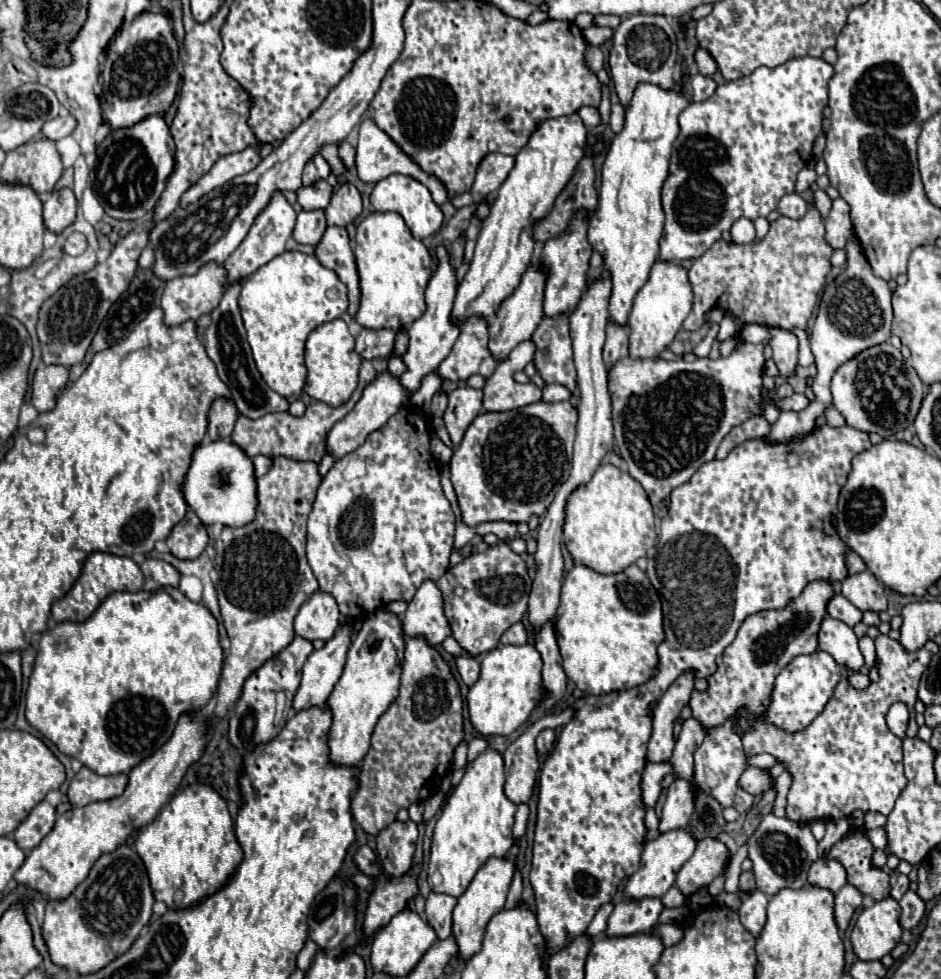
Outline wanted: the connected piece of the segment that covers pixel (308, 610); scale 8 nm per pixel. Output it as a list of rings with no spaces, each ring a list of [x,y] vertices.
[[[315,593],[295,617],[295,633],[307,641],[329,641],[341,623],[335,599],[327,593]]]

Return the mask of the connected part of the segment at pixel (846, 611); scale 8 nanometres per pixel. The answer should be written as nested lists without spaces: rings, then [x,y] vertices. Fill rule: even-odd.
[[[835,593],[829,603],[827,603],[827,615],[833,619],[839,619],[843,623],[847,623],[849,627],[853,627],[855,623],[861,621],[863,613],[859,609],[855,609],[855,605],[851,605],[841,593]]]

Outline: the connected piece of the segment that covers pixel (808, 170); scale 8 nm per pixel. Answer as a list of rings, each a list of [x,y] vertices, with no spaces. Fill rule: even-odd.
[[[807,165],[807,167],[803,167],[803,169],[799,171],[799,175],[797,175],[797,183],[795,183],[795,189],[799,189],[799,191],[807,191],[809,185],[815,183],[815,179],[817,179],[815,167],[813,167],[813,165]]]

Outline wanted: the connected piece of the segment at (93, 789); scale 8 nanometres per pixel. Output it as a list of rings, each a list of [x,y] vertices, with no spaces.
[[[83,767],[69,785],[69,801],[73,807],[83,807],[93,801],[107,801],[119,797],[127,787],[127,775],[107,775],[101,777],[91,769]]]

